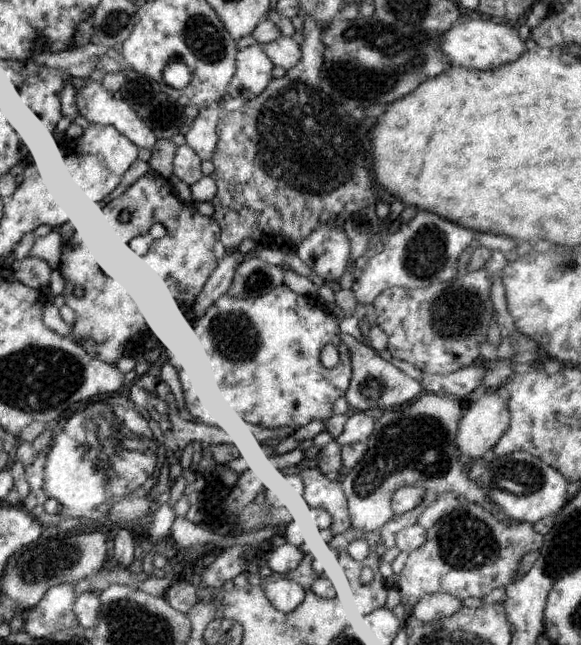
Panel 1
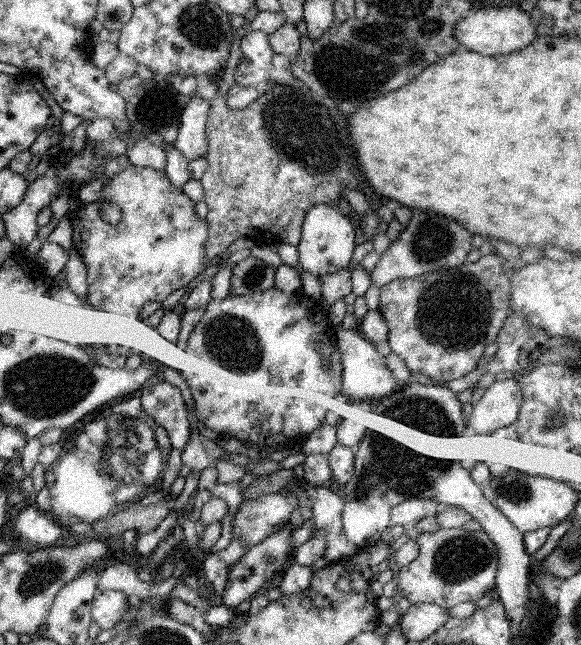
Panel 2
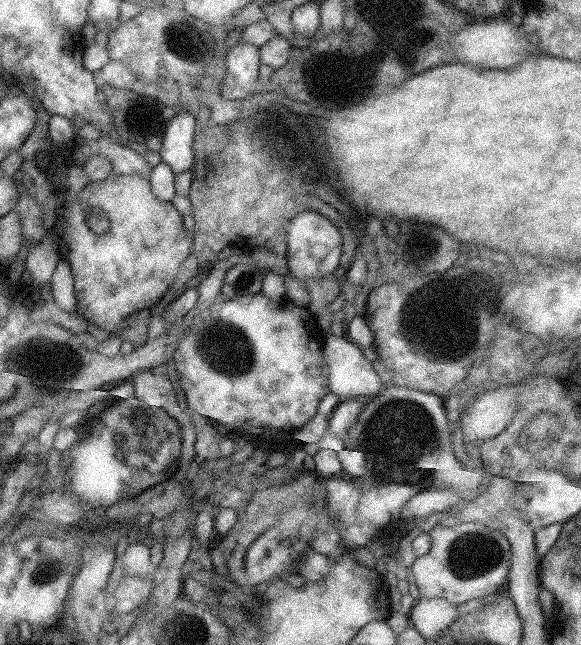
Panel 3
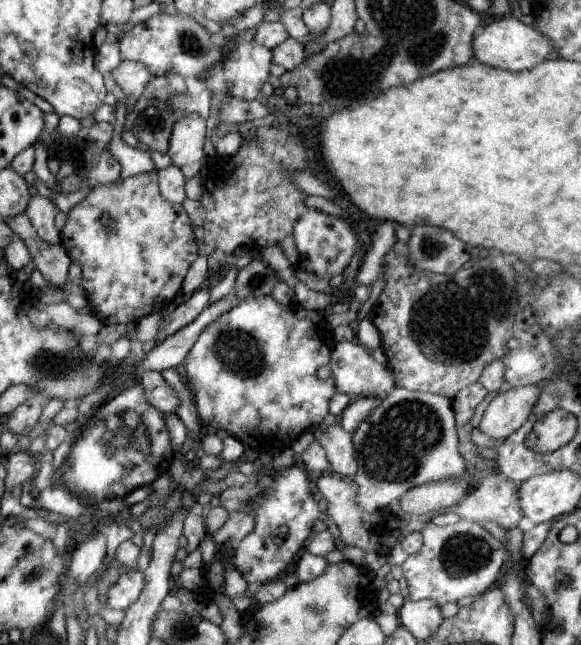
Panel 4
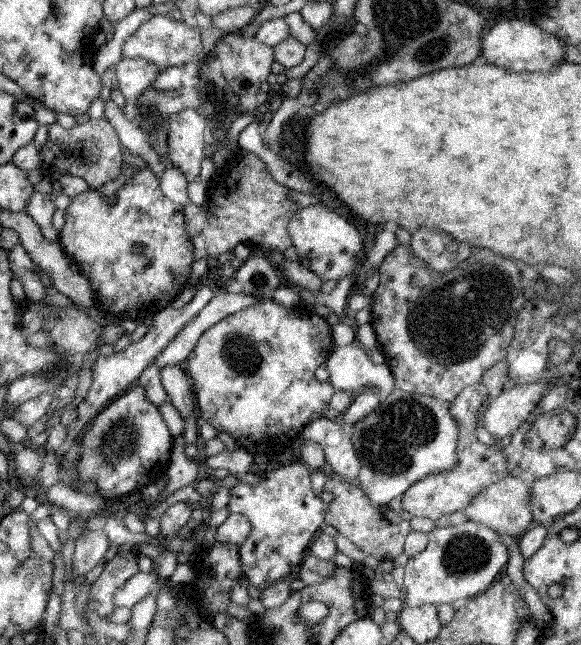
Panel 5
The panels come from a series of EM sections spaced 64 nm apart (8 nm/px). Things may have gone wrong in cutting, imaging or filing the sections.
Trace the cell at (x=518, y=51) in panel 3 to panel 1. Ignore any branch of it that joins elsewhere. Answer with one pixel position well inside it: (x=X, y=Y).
(x=480, y=44)

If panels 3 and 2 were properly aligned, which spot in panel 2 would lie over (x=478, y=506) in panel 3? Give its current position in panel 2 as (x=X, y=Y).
(x=466, y=512)

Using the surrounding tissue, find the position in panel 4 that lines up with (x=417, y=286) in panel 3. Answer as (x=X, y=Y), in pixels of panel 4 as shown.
(x=427, y=288)

